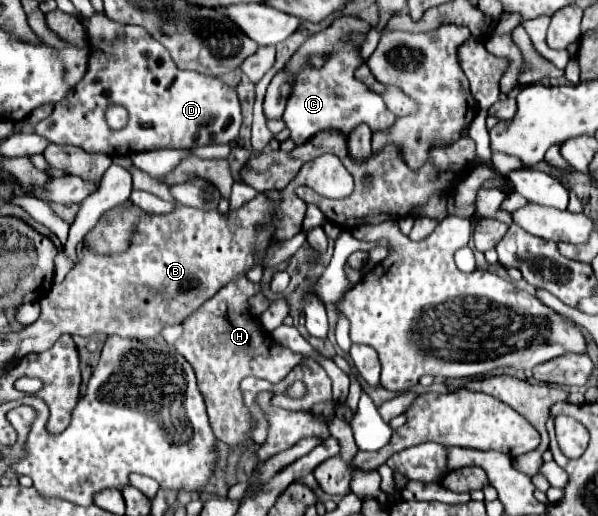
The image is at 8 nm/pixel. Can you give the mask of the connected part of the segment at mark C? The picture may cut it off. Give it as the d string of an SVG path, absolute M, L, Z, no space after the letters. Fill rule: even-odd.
M340 17L322 33L308 37L306 43L298 49L298 53L286 63L284 71L290 71L294 75L296 85L286 103L286 111L284 111L282 119L284 119L286 127L290 129L290 139L296 145L306 143L306 139L314 137L320 131L336 129L336 131L342 131L348 135L360 123L370 125L372 131L388 129L394 125L396 117L386 109L382 97L376 95L374 91L366 89L360 81L354 79L354 71L356 71L356 67L362 65L362 61L358 57L358 49L354 49L354 45L346 43L346 39L350 39L350 35L366 33L366 31L370 31L370 27L364 21L360 21L356 17ZM316 51L318 53L326 51L326 57L328 57L326 67L312 69L306 65L306 59L310 55L314 55Z

